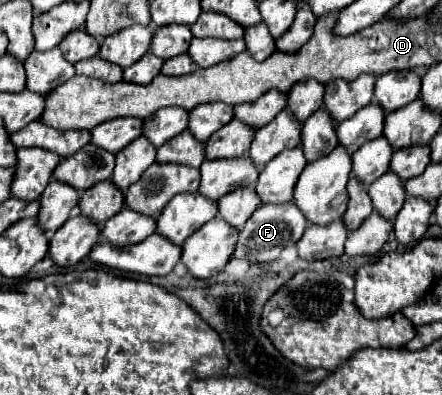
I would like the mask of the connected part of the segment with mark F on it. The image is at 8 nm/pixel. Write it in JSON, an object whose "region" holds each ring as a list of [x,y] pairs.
{"region":[[[289,201],[283,205],[261,205],[251,219],[245,223],[243,231],[239,233],[239,243],[235,249],[235,257],[245,257],[251,263],[269,263],[279,257],[279,253],[301,239],[303,231],[307,229],[307,219],[299,211],[299,207]]]}

